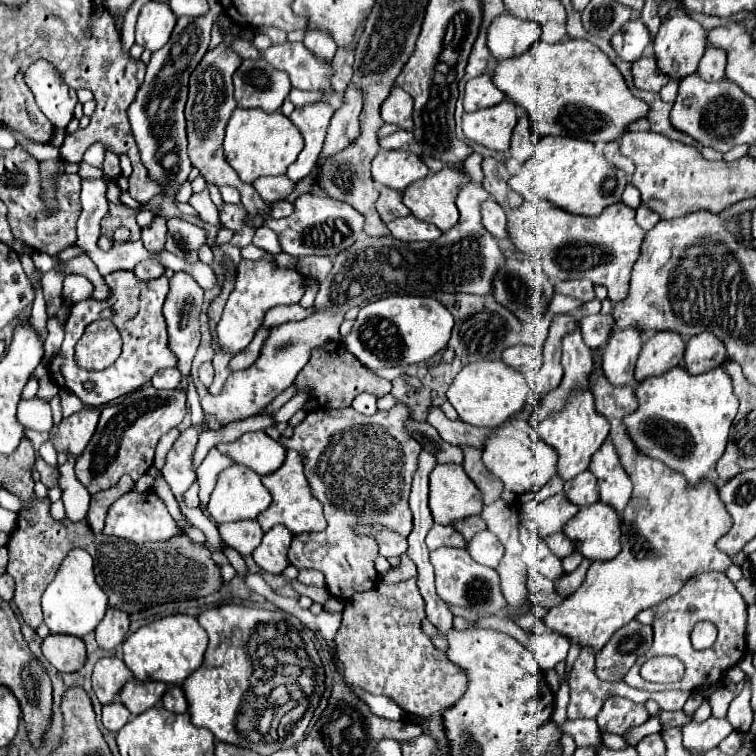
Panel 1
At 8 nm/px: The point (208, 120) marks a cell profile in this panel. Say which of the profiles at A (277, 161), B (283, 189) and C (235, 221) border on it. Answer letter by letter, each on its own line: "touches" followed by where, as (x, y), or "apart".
A: touches (224, 155)
B: touches (260, 195)
C: touches (245, 209)

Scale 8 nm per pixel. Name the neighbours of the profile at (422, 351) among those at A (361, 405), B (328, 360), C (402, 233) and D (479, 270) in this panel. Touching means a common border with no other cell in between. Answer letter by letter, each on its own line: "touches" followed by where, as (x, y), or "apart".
A: apart
B: touches (356, 358)
C: apart
D: touches (395, 294)

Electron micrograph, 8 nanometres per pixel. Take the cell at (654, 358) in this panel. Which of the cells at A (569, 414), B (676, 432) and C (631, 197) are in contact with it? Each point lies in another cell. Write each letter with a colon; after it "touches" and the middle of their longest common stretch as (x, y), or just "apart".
A: apart
B: touches (660, 374)
C: apart

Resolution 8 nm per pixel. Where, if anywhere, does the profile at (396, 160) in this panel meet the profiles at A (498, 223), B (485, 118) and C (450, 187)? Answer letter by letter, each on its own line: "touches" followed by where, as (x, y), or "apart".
A: apart
B: apart
C: touches (414, 181)

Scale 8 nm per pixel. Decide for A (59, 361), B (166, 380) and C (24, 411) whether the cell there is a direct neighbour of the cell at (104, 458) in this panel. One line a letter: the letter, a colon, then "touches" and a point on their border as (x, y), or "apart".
A: touches (137, 388)
B: touches (162, 388)
C: apart

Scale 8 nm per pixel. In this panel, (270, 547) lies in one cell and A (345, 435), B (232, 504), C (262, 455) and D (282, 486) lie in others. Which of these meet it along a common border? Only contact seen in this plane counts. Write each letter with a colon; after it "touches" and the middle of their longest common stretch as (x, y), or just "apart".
A: touches (288, 550)
B: apart
C: apart
D: touches (281, 525)

